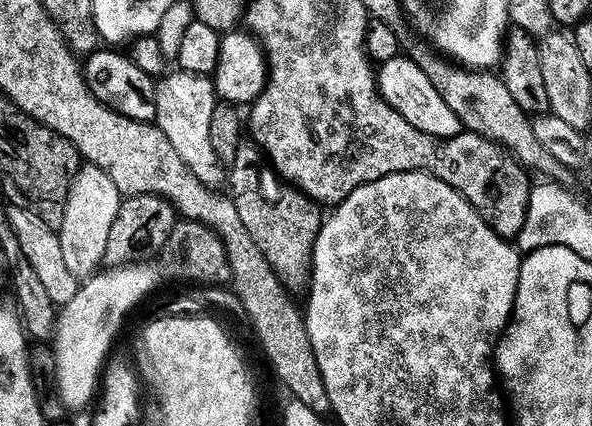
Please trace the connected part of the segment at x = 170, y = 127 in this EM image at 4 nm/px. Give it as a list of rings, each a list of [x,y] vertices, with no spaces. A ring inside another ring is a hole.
[[[168,72],[155,86],[155,120],[159,130],[173,143],[173,151],[185,159],[185,167],[206,185],[219,187],[225,181],[225,167],[217,159],[209,140],[209,119],[217,103],[214,80],[202,73]]]

